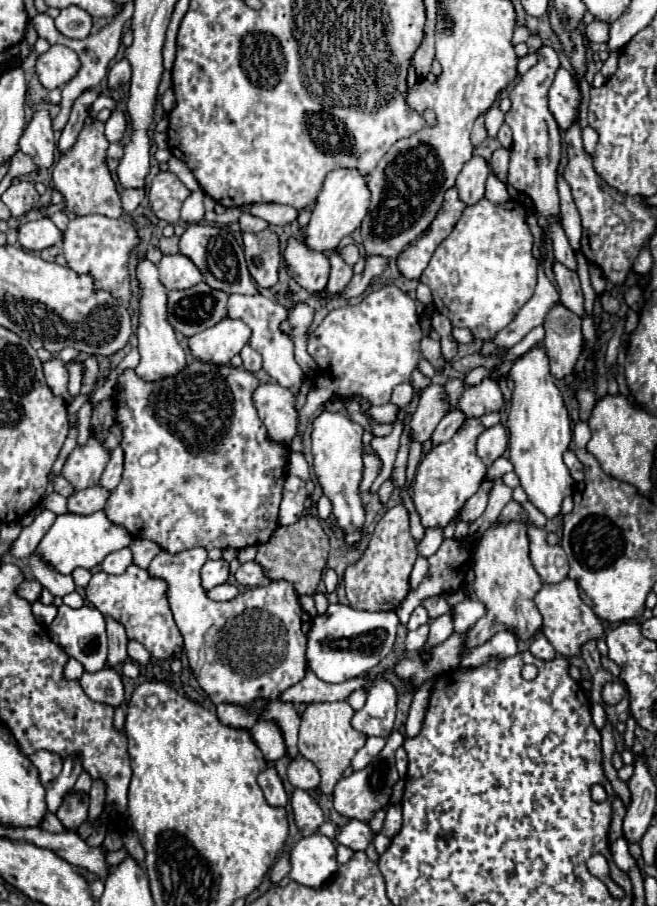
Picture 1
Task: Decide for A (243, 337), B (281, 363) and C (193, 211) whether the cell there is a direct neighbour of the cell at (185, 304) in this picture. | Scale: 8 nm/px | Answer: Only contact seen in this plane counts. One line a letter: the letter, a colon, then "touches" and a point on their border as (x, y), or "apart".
A: touches (207, 327)
B: touches (227, 305)
C: apart

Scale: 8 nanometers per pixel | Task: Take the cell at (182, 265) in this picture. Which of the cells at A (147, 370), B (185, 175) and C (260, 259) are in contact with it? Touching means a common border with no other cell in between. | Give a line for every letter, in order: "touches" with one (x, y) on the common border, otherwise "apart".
A: touches (160, 278)
B: apart
C: apart

